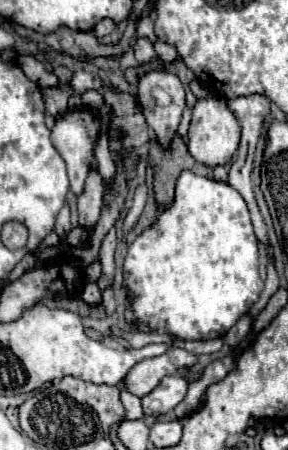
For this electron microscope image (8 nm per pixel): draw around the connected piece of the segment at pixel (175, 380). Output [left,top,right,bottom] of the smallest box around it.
[142,376,188,414]

